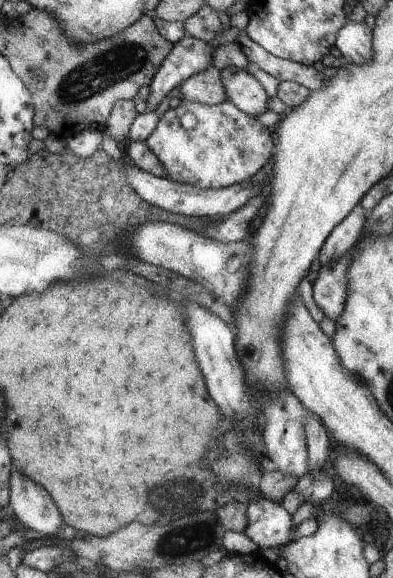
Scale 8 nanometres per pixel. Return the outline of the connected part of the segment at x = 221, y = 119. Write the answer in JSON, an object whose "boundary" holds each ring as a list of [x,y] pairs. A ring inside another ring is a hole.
{"boundary":[[[188,99],[175,101],[160,117],[154,133],[145,142],[164,165],[164,178],[200,189],[217,190],[250,180],[262,167],[266,167],[274,151],[274,141],[268,129],[230,100],[218,105]],[[184,113],[192,113],[196,117],[196,127],[190,130],[182,127],[180,117]]]}

